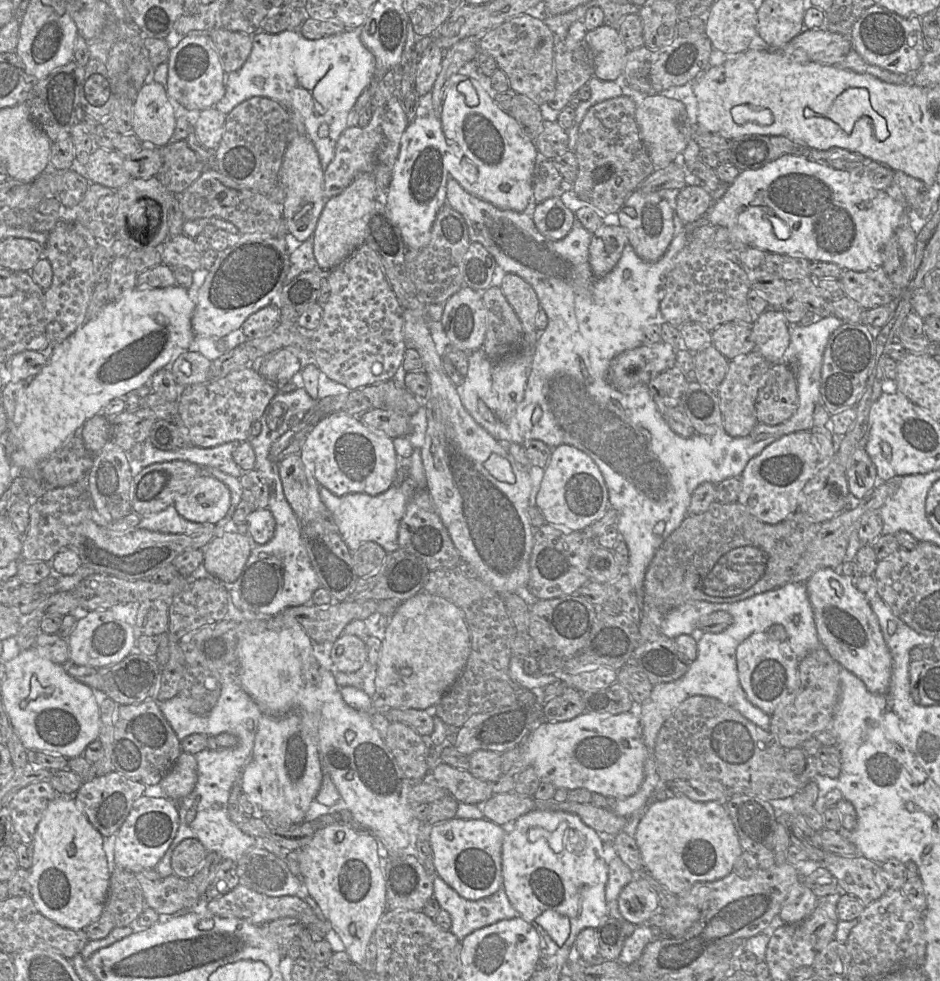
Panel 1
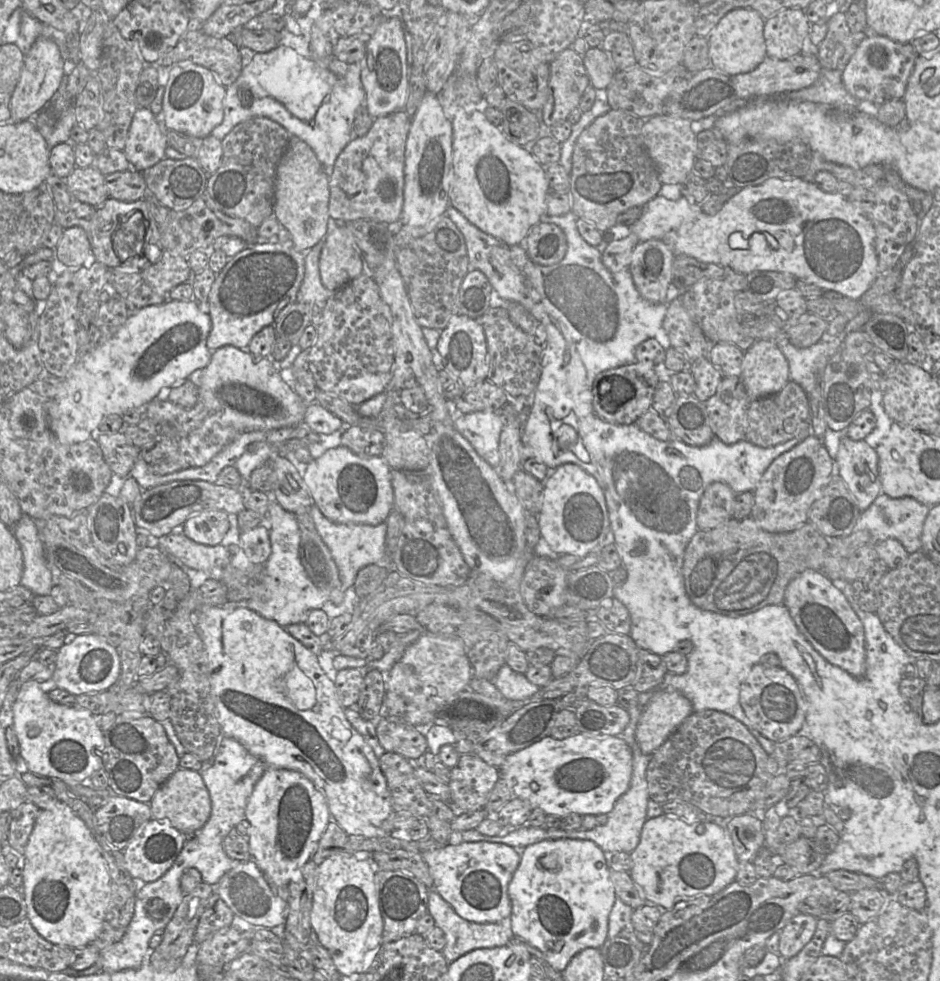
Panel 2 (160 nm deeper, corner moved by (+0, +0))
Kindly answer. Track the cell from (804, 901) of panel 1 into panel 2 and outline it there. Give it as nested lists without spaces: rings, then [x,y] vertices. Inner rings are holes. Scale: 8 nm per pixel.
[[[797,913],[780,931],[779,956],[787,961],[796,956],[811,940],[817,926],[817,918]]]

